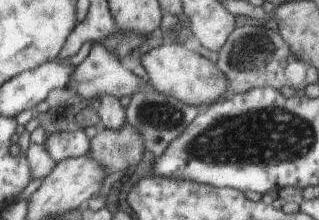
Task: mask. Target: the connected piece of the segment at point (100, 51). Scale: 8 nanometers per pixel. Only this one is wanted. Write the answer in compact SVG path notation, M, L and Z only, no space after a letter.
M100 43L92 44L88 56L76 66L68 84L68 88L76 90L78 95L93 101L104 95L112 95L119 99L122 96L130 96L132 98L133 94L148 90L149 87L146 77L140 77L126 69L120 63L120 58Z

